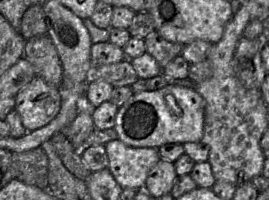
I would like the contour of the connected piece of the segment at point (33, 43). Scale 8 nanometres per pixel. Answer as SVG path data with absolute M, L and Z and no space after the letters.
M47 34L26 40L24 57L33 65L36 77L59 87L62 82L62 66L57 50Z

